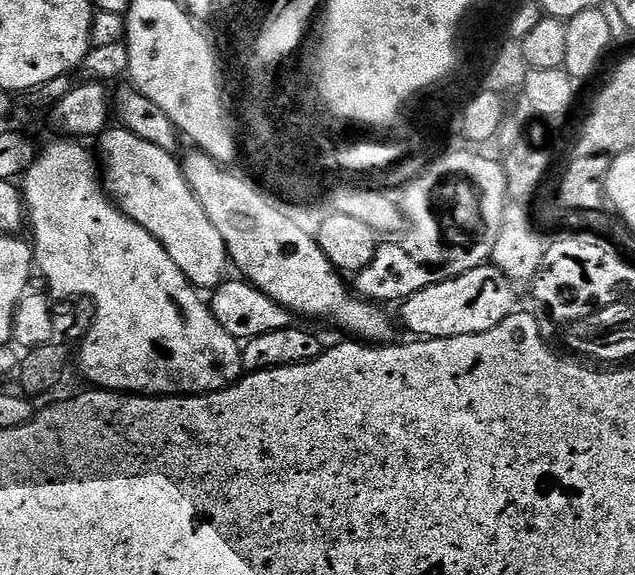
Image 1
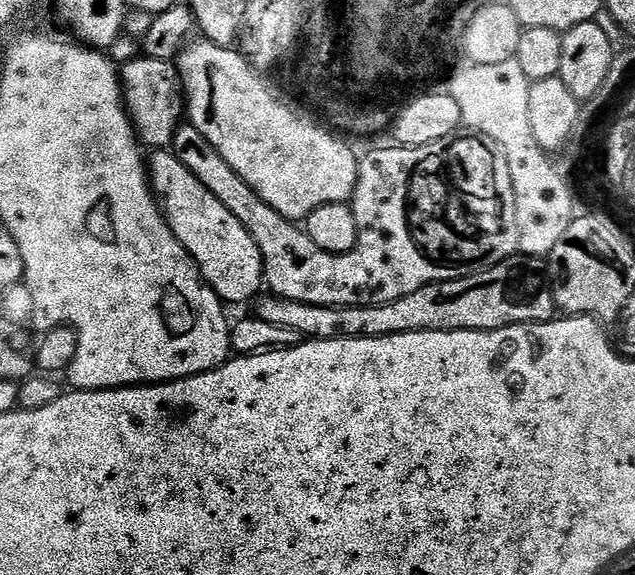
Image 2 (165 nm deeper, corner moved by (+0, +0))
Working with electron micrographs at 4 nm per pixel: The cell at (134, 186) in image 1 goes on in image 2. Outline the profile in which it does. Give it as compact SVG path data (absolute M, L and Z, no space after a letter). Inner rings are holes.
M171 150L153 151L147 157L146 167L148 186L164 221L174 230L174 238L182 242L190 258L194 258L204 281L220 295L225 305L255 301L264 284L264 259L246 226L242 226L206 186L202 186L197 176L178 162Z

